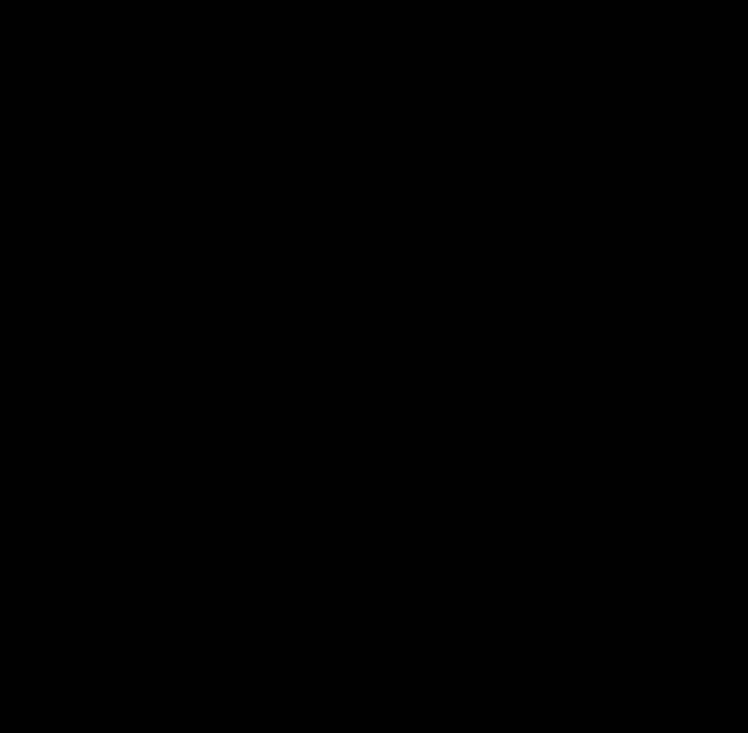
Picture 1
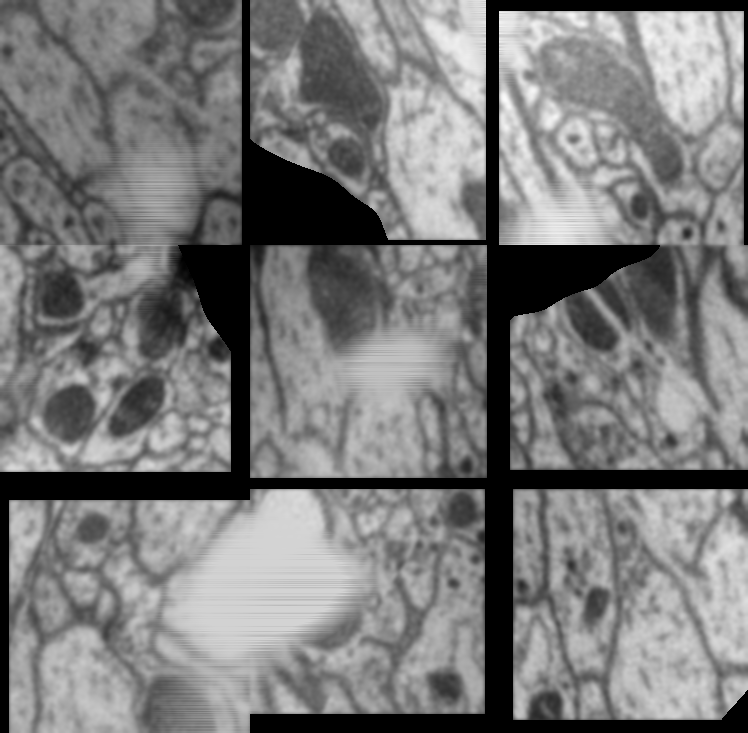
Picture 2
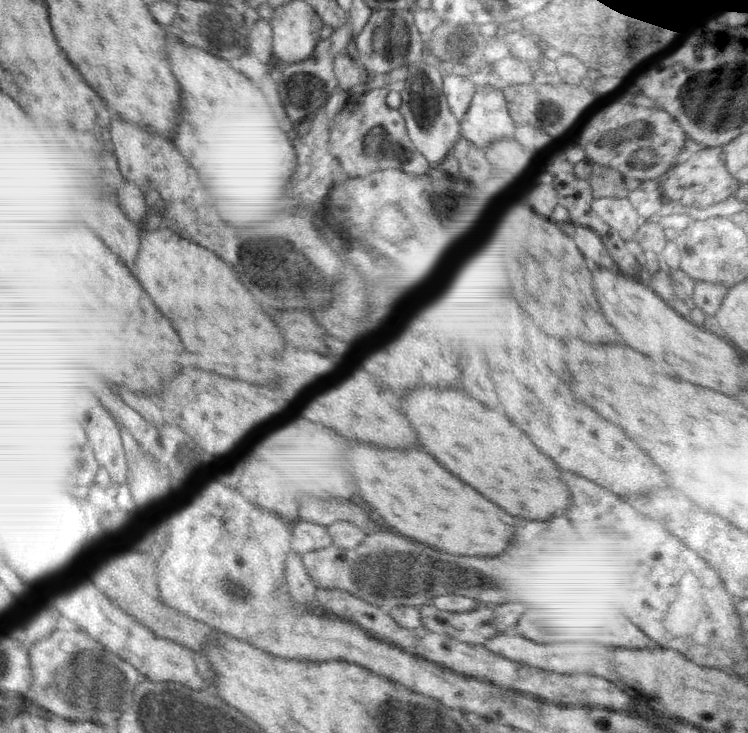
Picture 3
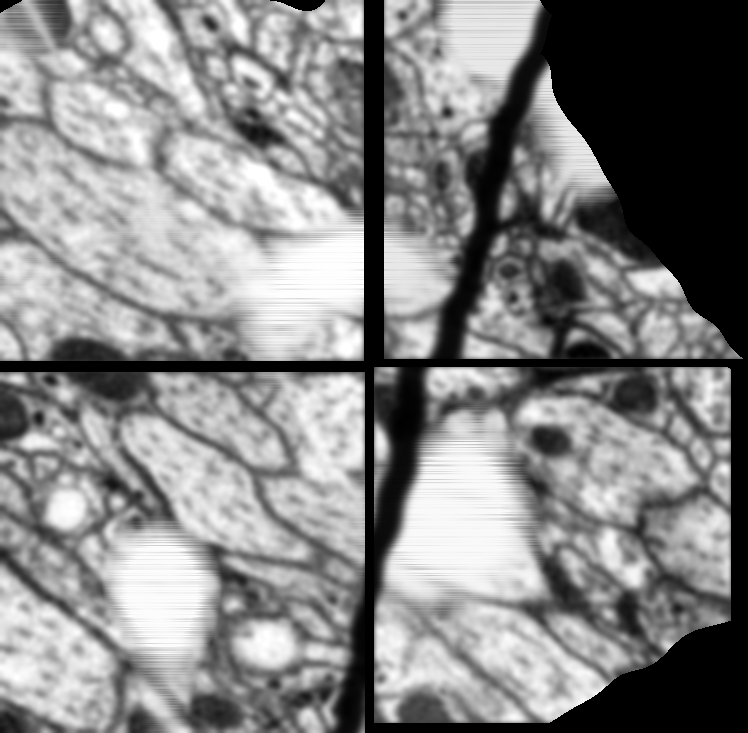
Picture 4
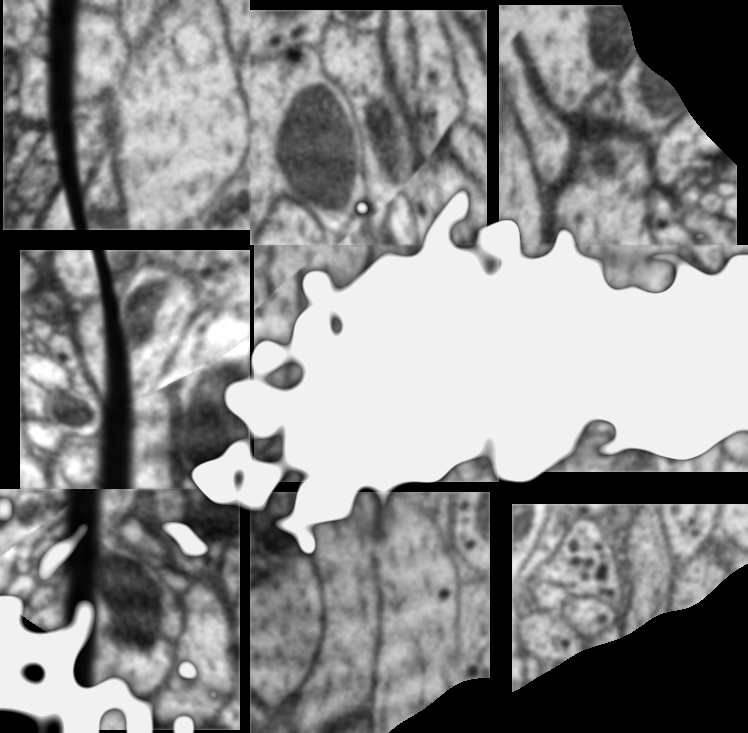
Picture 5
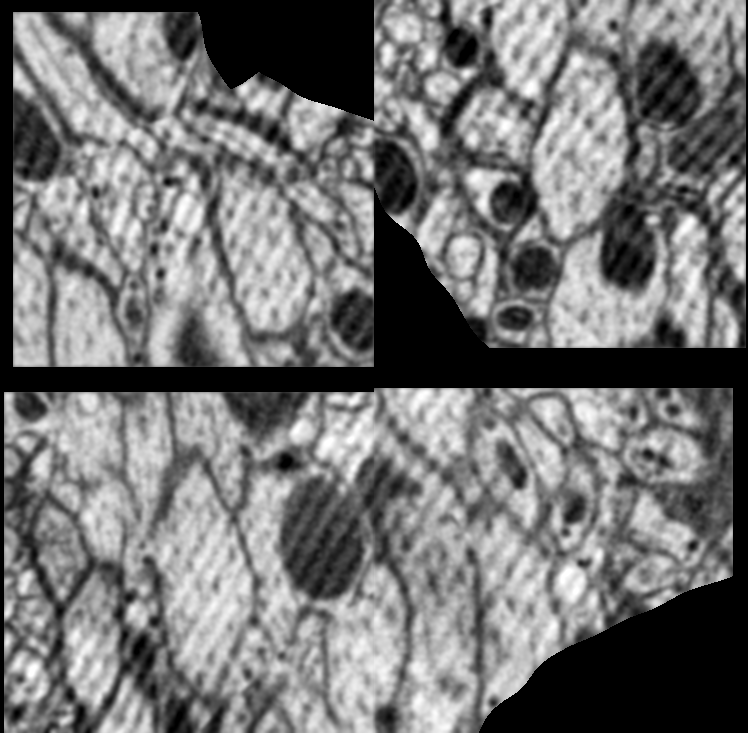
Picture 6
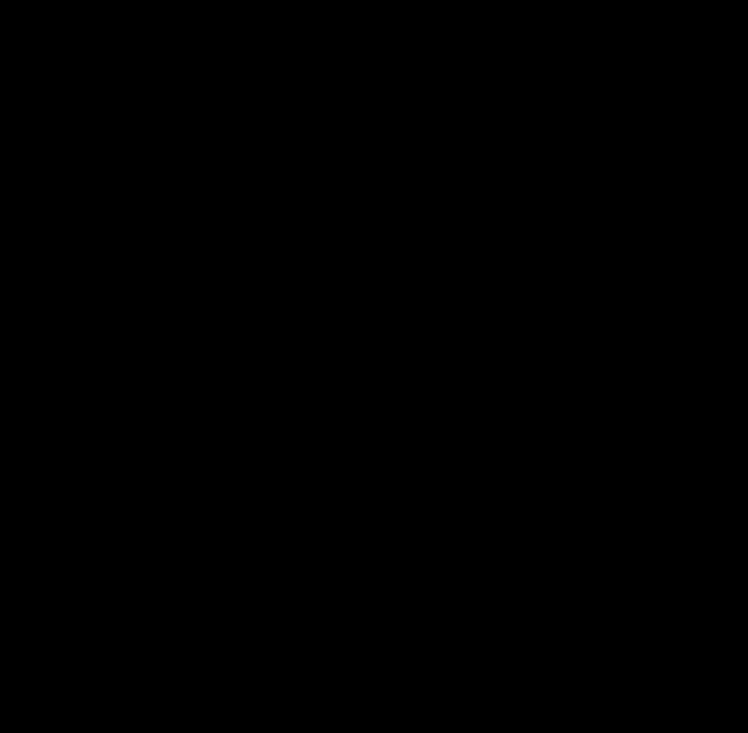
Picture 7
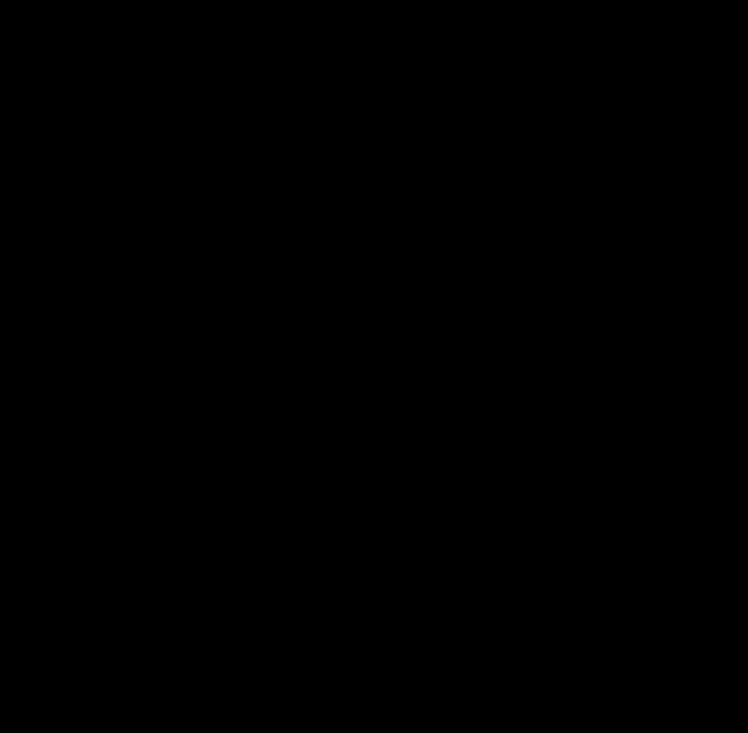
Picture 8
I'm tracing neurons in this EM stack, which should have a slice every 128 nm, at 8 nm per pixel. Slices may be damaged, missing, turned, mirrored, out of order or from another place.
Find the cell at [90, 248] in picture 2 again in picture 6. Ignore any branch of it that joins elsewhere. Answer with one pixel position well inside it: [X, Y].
[460, 255]

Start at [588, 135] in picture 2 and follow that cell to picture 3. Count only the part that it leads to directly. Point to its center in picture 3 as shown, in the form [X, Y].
[474, 626]

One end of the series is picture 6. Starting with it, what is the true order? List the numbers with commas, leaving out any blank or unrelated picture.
6, 5, 4, 3, 2

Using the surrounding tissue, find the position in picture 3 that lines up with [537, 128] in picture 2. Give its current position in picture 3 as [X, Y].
[397, 632]

